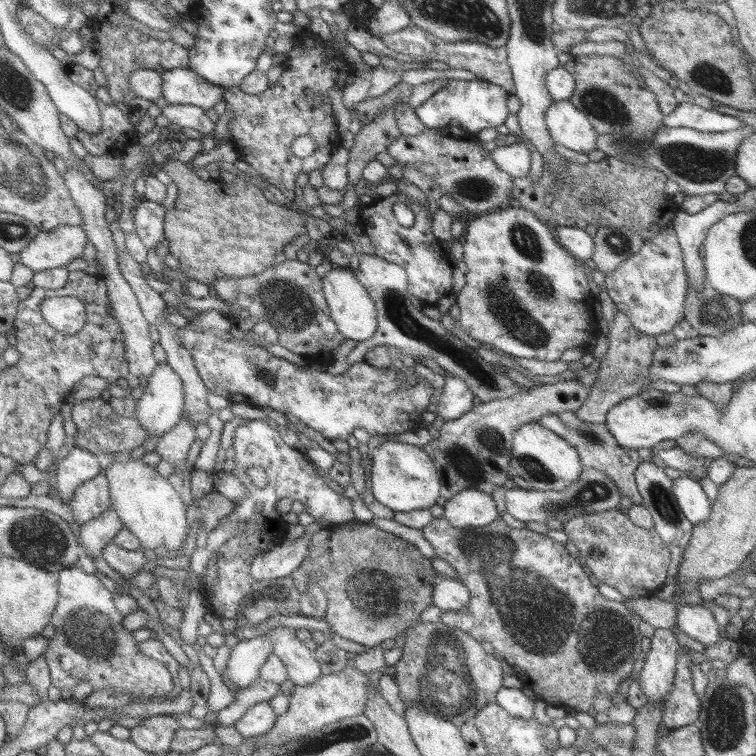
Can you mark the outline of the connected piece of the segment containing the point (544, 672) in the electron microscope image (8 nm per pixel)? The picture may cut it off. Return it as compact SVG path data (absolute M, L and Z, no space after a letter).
M443 517L433 518L432 523L422 529L422 534L434 548L437 557L456 570L460 578L462 578L462 583L469 590L469 607L456 612L443 612L439 616L439 621L452 629L457 628L462 632L468 633L468 636L478 642L490 642L494 647L495 653L514 668L515 675L522 682L524 689L534 698L539 698L548 705L556 706L556 708L564 708L566 710L572 708L579 712L588 713L588 710L592 707L593 700L599 694L617 692L620 683L629 678L634 663L641 652L640 640L642 640L643 636L640 633L640 629L638 629L641 620L636 618L624 603L604 598L600 594L598 587L592 584L592 580L588 577L588 572L583 567L583 564L574 555L570 555L565 545L554 542L548 535L528 530L528 528L522 530L510 528L500 517L487 526L464 530L452 527Z

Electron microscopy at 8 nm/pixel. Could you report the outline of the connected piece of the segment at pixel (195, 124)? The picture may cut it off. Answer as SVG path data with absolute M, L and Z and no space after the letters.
M192 104L169 105L163 108L162 114L172 123L184 128L194 128L204 135L216 130L216 122L210 119L205 108Z

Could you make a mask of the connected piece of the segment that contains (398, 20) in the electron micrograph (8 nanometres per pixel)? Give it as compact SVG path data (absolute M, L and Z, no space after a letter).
M384 1L375 9L370 22L363 24L363 28L371 36L380 38L382 34L394 34L404 30L411 25L410 20L410 15L398 1Z

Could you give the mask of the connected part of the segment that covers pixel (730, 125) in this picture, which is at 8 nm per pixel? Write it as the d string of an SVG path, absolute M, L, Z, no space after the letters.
M680 103L668 116L663 117L663 126L686 127L699 131L726 132L742 126L734 117L726 116L716 109L705 109L694 103Z

